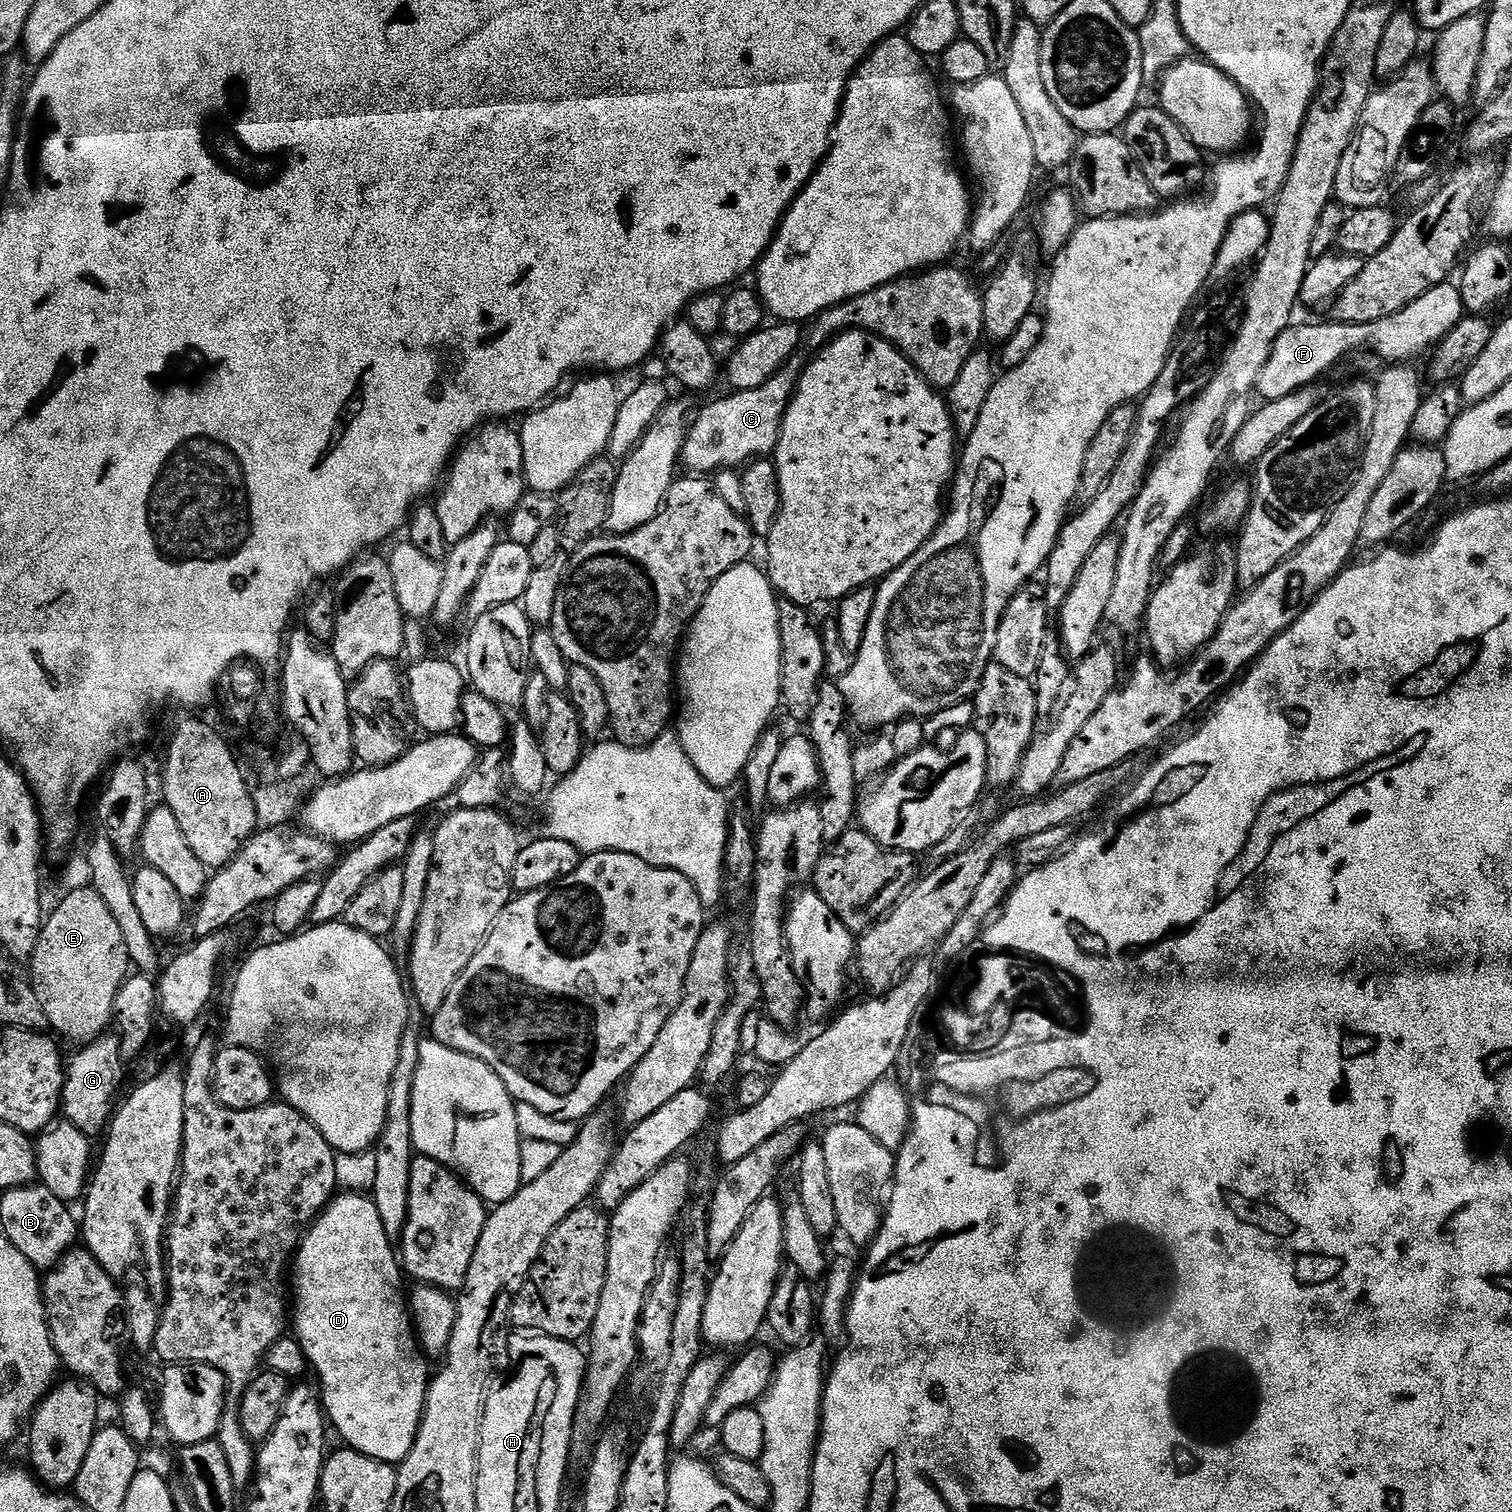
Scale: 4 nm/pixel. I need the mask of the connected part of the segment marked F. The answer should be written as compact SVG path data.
M1445 282L1434 286L1430 290L1426 290L1426 294L1422 294L1422 298L1410 302L1410 306L1406 306L1378 322L1366 322L1365 324L1338 324L1335 322L1327 322L1328 324L1293 323L1278 338L1278 342L1274 344L1274 350L1270 354L1270 362L1266 362L1266 366L1262 368L1262 374L1256 383L1256 392L1259 399L1264 402L1286 398L1286 394L1294 394L1312 386L1312 383L1319 376L1326 375L1335 364L1342 363L1351 352L1360 352L1363 348L1368 352L1377 352L1382 359L1388 360L1384 362L1411 361L1413 358L1416 358L1412 356L1422 355L1427 348L1429 350L1435 349L1441 340L1445 340L1448 337L1450 330L1454 330L1454 326L1458 326L1458 322L1464 319L1465 315L1459 287L1455 283Z

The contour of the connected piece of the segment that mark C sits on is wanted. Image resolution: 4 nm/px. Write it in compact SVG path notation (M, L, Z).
M936 266L931 270L921 271L915 278L892 280L881 288L858 294L844 304L836 304L825 312L819 312L801 335L800 346L795 354L765 384L745 392L733 391L732 396L724 396L721 400L706 405L697 416L695 413L688 437L684 439L683 467L688 467L687 471L692 474L715 474L721 470L740 470L753 460L771 457L778 446L784 415L802 378L804 367L841 332L859 330L880 336L894 345L922 373L927 384L937 390L954 386L958 374L962 374L962 366L966 366L966 358L977 351L979 344L976 343L984 336L984 298L981 289L972 285L972 280L966 273L948 267Z

